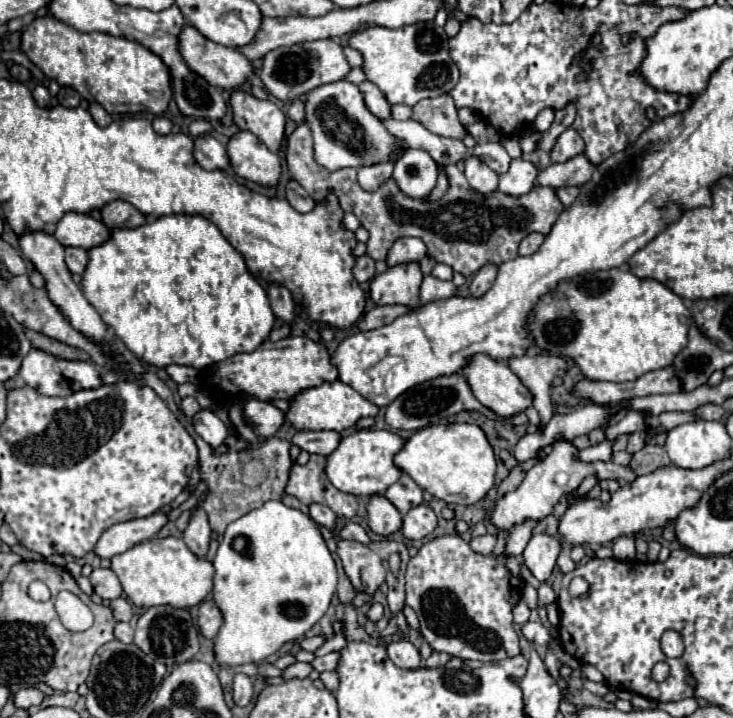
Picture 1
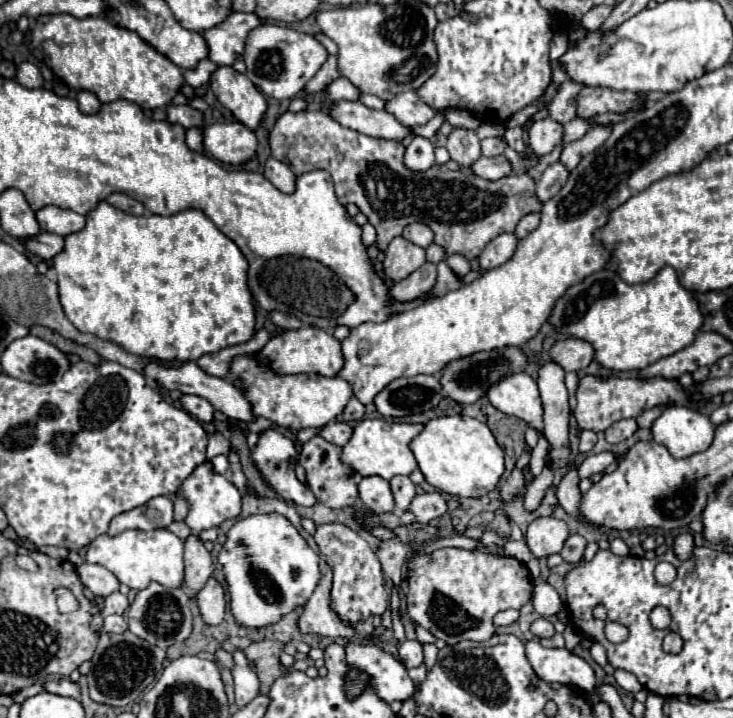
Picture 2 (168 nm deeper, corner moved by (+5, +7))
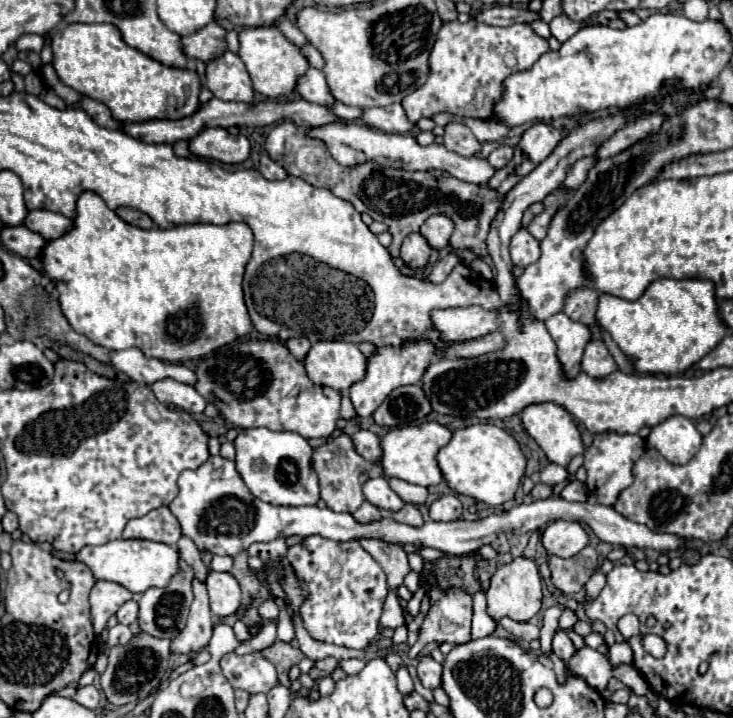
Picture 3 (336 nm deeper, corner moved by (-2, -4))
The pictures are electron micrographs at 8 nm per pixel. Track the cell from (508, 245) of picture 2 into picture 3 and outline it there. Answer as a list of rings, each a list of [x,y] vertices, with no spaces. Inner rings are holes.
[[[526,228],[518,230],[510,240],[510,258],[514,266],[526,268],[540,258],[540,244],[528,234]]]

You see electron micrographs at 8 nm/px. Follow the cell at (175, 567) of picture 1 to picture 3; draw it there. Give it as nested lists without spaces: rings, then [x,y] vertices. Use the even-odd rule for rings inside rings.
[[[112,540],[102,546],[86,546],[82,548],[76,558],[84,562],[96,580],[110,580],[122,584],[130,592],[144,594],[148,588],[164,588],[168,580],[178,572],[180,554],[176,546],[150,542],[150,540]]]

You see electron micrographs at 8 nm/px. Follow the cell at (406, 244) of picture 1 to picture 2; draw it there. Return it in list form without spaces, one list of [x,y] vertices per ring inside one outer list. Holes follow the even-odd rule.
[[[413,223],[413,225],[407,225],[403,229],[403,237],[409,239],[411,243],[419,245],[419,247],[429,247],[433,243],[433,231],[431,227],[427,227],[425,223]]]

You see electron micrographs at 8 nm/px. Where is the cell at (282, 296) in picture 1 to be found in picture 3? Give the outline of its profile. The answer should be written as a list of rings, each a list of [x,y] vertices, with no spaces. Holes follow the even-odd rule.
[[[300,336],[300,338],[288,338],[286,348],[288,348],[298,360],[302,360],[304,354],[308,352],[308,348],[310,348],[310,340],[308,340],[306,336]]]

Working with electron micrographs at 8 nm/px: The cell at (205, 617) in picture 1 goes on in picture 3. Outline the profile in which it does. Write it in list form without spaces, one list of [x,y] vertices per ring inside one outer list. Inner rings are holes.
[[[208,572],[206,578],[210,594],[210,610],[216,616],[230,616],[240,606],[240,586],[236,578],[228,572]]]

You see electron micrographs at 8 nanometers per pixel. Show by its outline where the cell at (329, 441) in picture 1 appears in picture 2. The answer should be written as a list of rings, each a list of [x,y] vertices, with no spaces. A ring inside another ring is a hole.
[[[333,421],[333,423],[329,423],[327,427],[323,427],[319,435],[325,437],[329,443],[343,447],[343,445],[351,439],[353,427],[351,427],[349,423],[337,423],[337,421]]]

